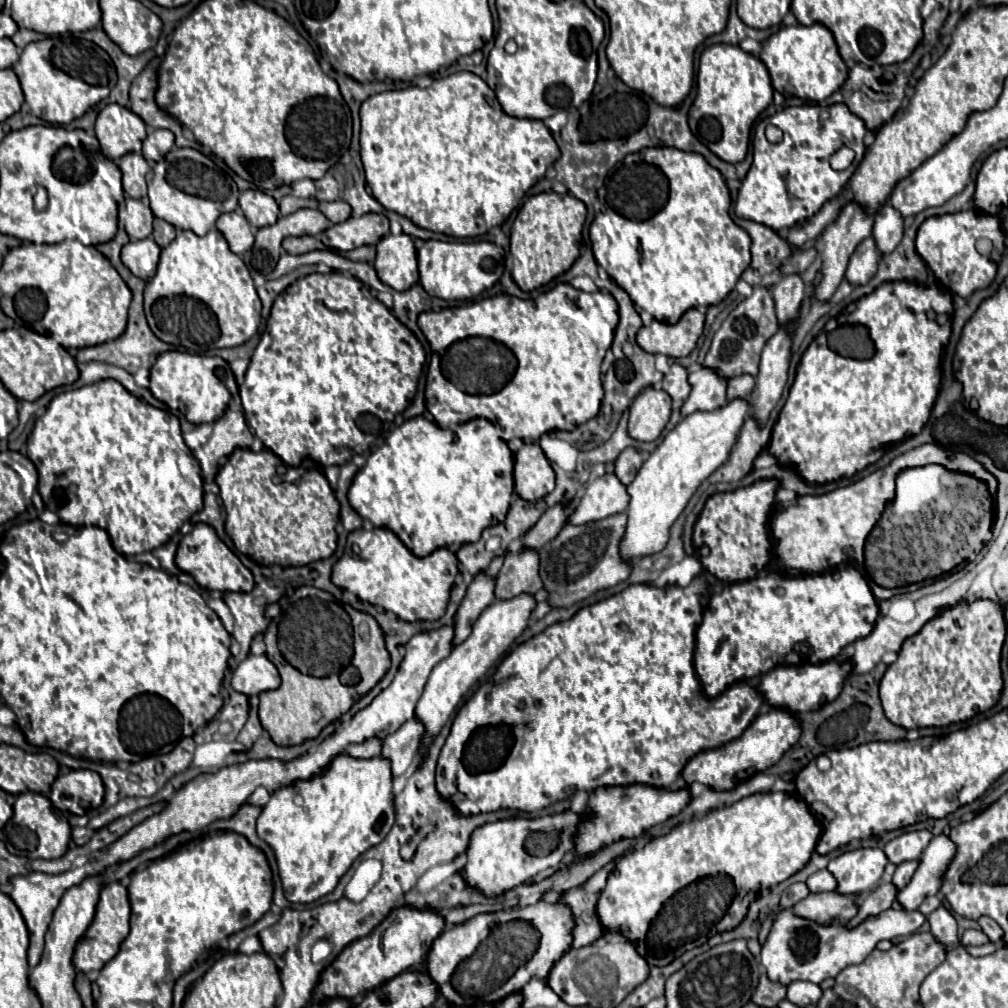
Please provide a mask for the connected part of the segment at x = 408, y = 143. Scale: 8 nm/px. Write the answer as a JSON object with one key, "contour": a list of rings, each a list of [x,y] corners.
{"contour":[[[456,72],[434,80],[428,88],[382,92],[366,98],[360,108],[360,154],[372,196],[416,226],[454,238],[476,238],[500,226],[522,196],[544,178],[546,168],[560,158],[560,150],[542,120],[512,118],[500,108],[492,88],[472,72]]]}

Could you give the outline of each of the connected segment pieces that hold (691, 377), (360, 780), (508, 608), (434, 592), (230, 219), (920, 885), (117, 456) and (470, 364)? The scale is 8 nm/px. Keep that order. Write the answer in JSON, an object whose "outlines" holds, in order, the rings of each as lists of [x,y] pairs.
{"outlines":[[[[700,366],[696,372],[688,374],[688,382],[692,392],[682,406],[682,416],[692,414],[696,410],[714,410],[726,402],[726,380],[720,372],[712,372],[712,368]]],[[[344,754],[336,756],[320,776],[296,780],[270,796],[256,828],[276,854],[284,894],[290,902],[310,904],[330,894],[352,862],[384,840],[396,822],[392,782],[392,770],[384,756],[352,760]]],[[[516,596],[516,600],[494,600],[474,622],[472,634],[454,650],[448,658],[438,662],[426,682],[424,694],[418,700],[416,716],[426,726],[424,740],[422,740],[422,754],[426,754],[428,744],[434,740],[434,736],[440,732],[440,728],[446,724],[446,720],[452,716],[454,708],[462,702],[462,698],[468,694],[468,690],[488,674],[488,670],[498,662],[498,658],[504,656],[504,652],[510,648],[510,644],[526,630],[530,622],[530,612],[536,608],[534,596]]],[[[360,528],[348,536],[344,556],[332,568],[332,582],[338,588],[350,590],[360,600],[394,612],[400,620],[416,622],[438,620],[444,614],[456,574],[458,560],[446,548],[438,548],[430,556],[418,558],[392,530]]],[[[242,212],[222,214],[216,222],[216,228],[224,234],[224,238],[230,244],[230,250],[236,254],[244,254],[254,244],[252,226]]],[[[938,834],[930,840],[928,848],[924,848],[920,856],[920,864],[910,880],[910,884],[898,892],[898,900],[906,910],[916,910],[926,896],[938,896],[944,884],[944,872],[948,864],[956,856],[956,844],[952,844],[950,836]]],[[[100,380],[100,382],[94,382],[90,386],[82,386],[78,390],[68,390],[68,392],[62,392],[58,394],[44,416],[40,416],[34,424],[34,430],[28,438],[28,458],[36,464],[36,470],[38,470],[38,476],[40,476],[40,482],[38,482],[38,492],[46,504],[48,510],[56,512],[58,518],[64,522],[64,524],[74,524],[74,526],[98,526],[98,528],[104,528],[108,534],[110,534],[110,540],[112,540],[112,546],[116,552],[124,552],[124,556],[136,556],[136,554],[142,554],[142,552],[150,552],[162,544],[166,544],[176,532],[178,528],[198,510],[202,510],[202,476],[200,476],[200,464],[198,460],[194,458],[192,450],[184,444],[182,440],[182,434],[180,434],[180,422],[174,414],[170,412],[164,412],[164,410],[158,410],[146,402],[142,402],[140,398],[132,396],[122,384],[118,384],[116,380]]],[[[556,284],[532,300],[500,294],[440,312],[422,312],[418,325],[432,352],[440,358],[440,370],[428,374],[426,408],[440,428],[452,428],[472,418],[486,418],[500,428],[498,436],[506,442],[510,438],[538,440],[550,430],[574,430],[600,410],[604,396],[601,364],[611,348],[618,320],[618,304],[608,292],[582,294],[580,290],[576,296],[576,288],[570,284]]]]}

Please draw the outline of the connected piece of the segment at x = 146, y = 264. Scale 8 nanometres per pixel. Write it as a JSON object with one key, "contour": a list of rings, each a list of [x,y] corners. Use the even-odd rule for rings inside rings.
{"contour":[[[152,238],[132,240],[122,248],[124,266],[138,278],[150,280],[156,274],[160,246]]]}

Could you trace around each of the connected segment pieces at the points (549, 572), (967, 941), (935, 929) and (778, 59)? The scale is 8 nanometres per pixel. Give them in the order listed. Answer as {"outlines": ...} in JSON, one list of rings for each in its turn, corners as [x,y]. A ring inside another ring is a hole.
{"outlines":[[[[620,512],[592,524],[566,524],[554,540],[540,548],[540,576],[544,580],[544,588],[550,592],[548,602],[552,606],[572,606],[574,602],[584,600],[598,590],[628,580],[632,572],[632,562],[620,554],[626,522],[628,514]]],[[[966,930],[962,936],[962,944],[964,946],[982,946],[988,944],[990,938],[982,932],[982,930]]],[[[946,906],[936,908],[936,912],[932,912],[928,916],[928,922],[930,922],[932,934],[936,936],[938,942],[944,942],[946,950],[952,950],[952,948],[958,946],[960,940],[956,936],[956,920],[954,920],[952,912]]],[[[796,24],[780,28],[776,34],[762,42],[760,60],[766,64],[772,78],[772,86],[780,94],[808,98],[814,102],[820,102],[828,98],[832,92],[836,92],[848,76],[848,66],[838,54],[834,36],[822,24]]]]}

